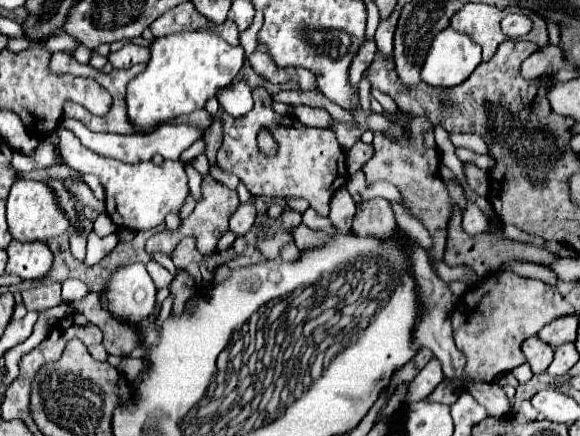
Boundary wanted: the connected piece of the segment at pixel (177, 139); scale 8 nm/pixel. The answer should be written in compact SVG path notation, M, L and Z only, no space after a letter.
M64 117L60 121L60 127L70 129L80 141L82 145L86 145L88 149L92 149L94 153L98 153L104 157L118 159L122 163L140 163L140 161L150 161L152 155L162 155L164 159L178 159L178 155L190 147L194 141L204 137L204 131L196 125L164 125L158 127L156 131L148 133L148 135L114 135L114 133L92 133L88 131L78 119L74 117Z

